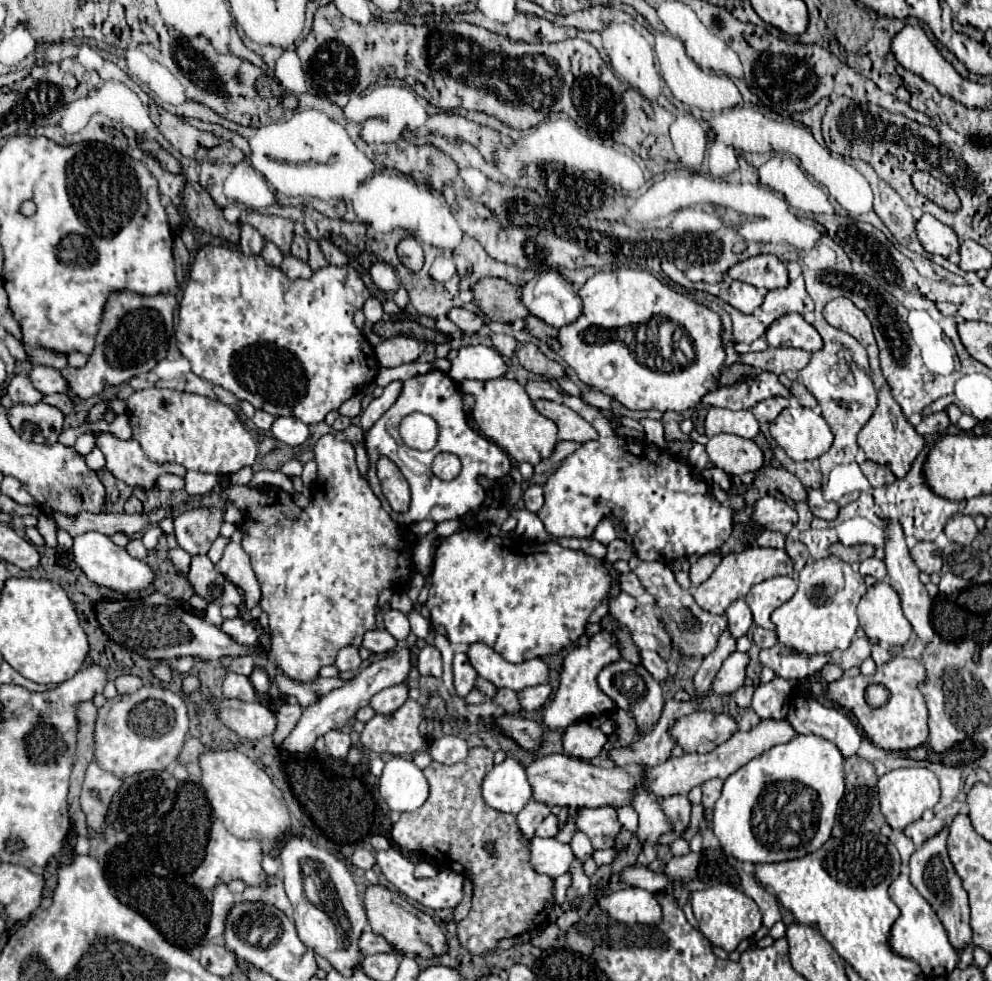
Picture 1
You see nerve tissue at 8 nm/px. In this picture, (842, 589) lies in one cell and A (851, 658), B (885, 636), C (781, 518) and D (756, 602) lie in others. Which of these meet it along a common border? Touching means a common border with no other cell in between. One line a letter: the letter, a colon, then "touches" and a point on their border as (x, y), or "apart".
A: touches (844, 649)
B: touches (857, 606)
C: apart
D: touches (781, 604)

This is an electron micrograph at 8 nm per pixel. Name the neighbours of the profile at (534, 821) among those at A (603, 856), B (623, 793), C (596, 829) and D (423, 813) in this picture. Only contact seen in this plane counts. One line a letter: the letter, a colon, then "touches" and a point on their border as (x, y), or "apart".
A: apart
B: touches (543, 801)
C: apart
D: touches (521, 830)

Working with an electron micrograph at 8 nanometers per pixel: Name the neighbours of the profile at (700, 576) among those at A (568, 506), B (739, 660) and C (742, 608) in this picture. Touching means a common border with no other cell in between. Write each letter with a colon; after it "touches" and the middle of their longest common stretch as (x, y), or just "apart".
A: touches (706, 553)
B: apart
C: apart

